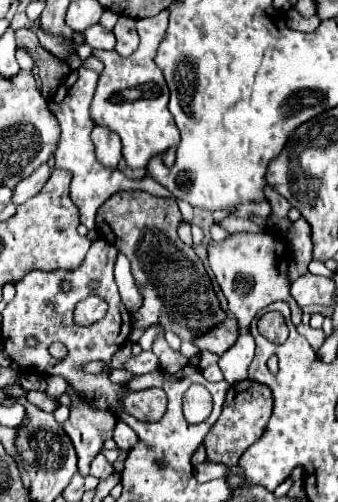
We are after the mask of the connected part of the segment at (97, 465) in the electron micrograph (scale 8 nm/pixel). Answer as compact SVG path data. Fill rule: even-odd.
M97 454L95 460L91 462L91 474L101 480L101 478L107 478L111 472L113 472L113 464L107 462L107 458L103 454Z

